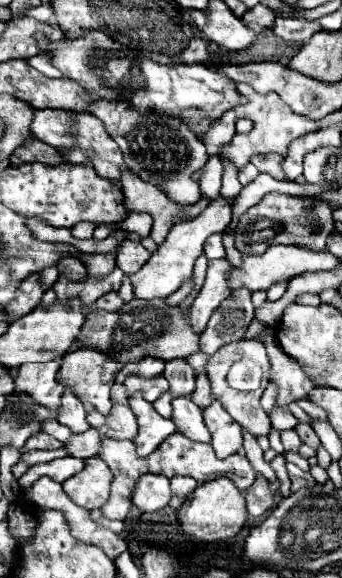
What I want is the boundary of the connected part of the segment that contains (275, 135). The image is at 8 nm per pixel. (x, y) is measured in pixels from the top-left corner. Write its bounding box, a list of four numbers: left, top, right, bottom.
[220,84,320,170]

